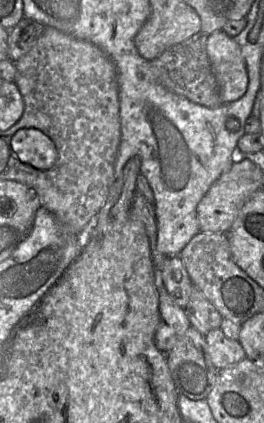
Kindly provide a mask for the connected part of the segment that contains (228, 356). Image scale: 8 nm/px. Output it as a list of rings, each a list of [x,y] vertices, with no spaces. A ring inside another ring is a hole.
[[[221,328],[209,331],[205,341],[210,360],[218,371],[237,364],[246,357],[241,343],[226,337]]]

